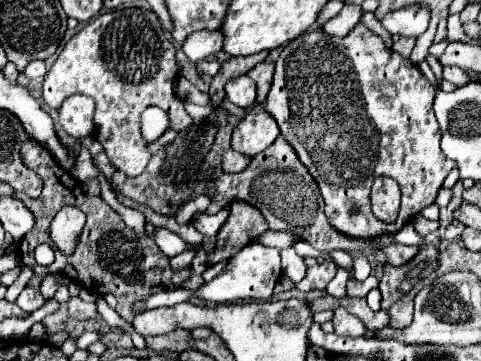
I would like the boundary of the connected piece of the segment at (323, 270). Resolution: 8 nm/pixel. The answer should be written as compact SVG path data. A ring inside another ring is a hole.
M306 258L306 278L296 284L298 290L310 292L310 290L324 290L326 284L336 276L336 266L332 262L322 262L318 264L316 258Z

